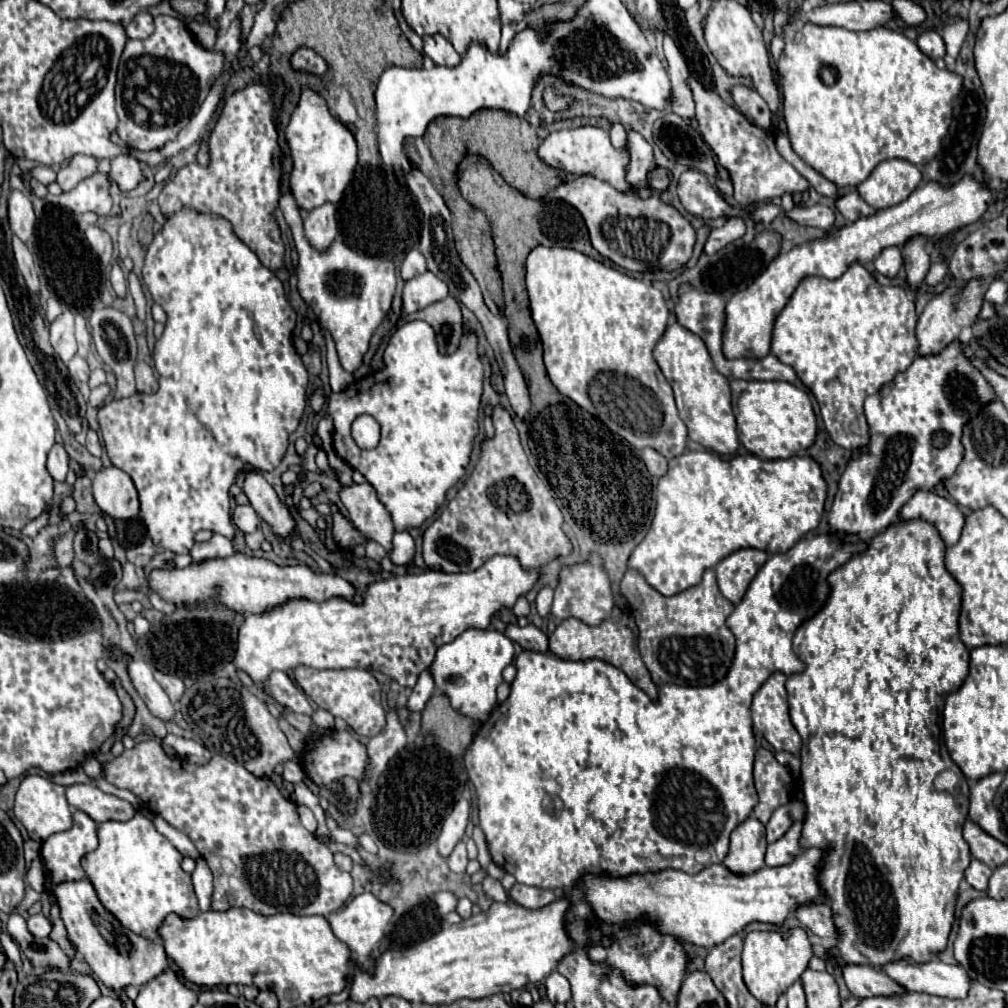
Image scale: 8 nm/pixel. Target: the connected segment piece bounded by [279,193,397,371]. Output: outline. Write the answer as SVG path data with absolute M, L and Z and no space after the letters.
M289 193L280 196L279 207L285 215L287 225L291 227L293 241L299 253L297 265L299 295L305 299L307 305L311 305L313 313L321 319L323 327L327 327L329 333L333 335L341 367L345 371L357 371L363 355L369 349L371 335L391 309L391 299L397 285L395 265L387 259L357 255L341 241L335 241L327 253L319 253L307 243L303 235L300 209L297 209Z

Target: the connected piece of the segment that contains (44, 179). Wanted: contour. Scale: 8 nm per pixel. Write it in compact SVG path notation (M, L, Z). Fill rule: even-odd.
M39 165L39 167L33 167L31 171L29 171L29 175L31 177L35 177L35 179L39 179L41 183L45 183L45 185L49 185L49 183L53 183L55 181L55 171L51 169L51 167L45 167L45 165Z

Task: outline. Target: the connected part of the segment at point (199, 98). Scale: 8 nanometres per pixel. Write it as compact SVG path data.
M157 15L155 31L147 39L129 39L117 71L117 135L137 151L161 149L191 121L205 101L211 85L223 71L221 51L209 51L197 43L177 17Z

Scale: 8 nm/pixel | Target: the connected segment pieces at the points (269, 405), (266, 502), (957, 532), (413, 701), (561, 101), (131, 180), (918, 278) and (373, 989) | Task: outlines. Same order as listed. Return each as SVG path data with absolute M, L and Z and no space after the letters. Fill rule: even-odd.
M183 209L175 213L171 219L165 221L163 229L159 235L155 235L153 243L149 245L147 257L145 257L145 267L143 267L143 283L149 287L153 301L159 303L165 313L167 313L167 325L165 333L161 339L155 343L153 359L155 359L155 369L159 373L159 391L155 395L133 395L125 399L113 399L107 401L105 405L99 407L99 425L101 425L101 435L105 441L105 451L111 459L111 463L133 479L137 491L139 491L139 501L141 501L141 519L145 521L147 535L157 547L163 547L173 553L189 553L195 541L195 533L199 529L209 529L213 533L225 535L231 541L235 539L235 527L231 521L230 494L229 489L235 483L237 475L241 473L243 467L251 465L253 469L259 471L273 471L281 459L285 457L285 451L289 447L289 435L297 429L299 419L305 411L307 405L307 388L309 375L301 357L295 353L293 343L291 343L291 331L295 327L295 311L285 299L285 291L281 281L271 273L267 267L261 265L257 255L241 243L231 231L229 221L217 217L217 215L203 215L195 213L193 209Z
M247 473L243 491L257 515L271 527L273 535L283 539L291 539L295 535L295 519L291 517L287 505L277 497L275 489L259 473Z
M917 491L901 509L899 519L907 521L919 517L931 521L939 529L947 545L955 545L961 537L961 529L965 527L965 515L961 513L961 509L933 491Z
M423 671L423 673L419 675L417 685L413 687L413 693L411 693L409 701L407 701L407 711L409 711L409 713L423 711L423 707L425 707L427 699L431 697L433 689L435 689L435 681L433 681L433 677L429 675L429 671Z
M547 87L547 89L543 91L543 103L545 103L545 107L547 107L549 111L559 113L559 111L567 111L567 109L569 109L569 105L573 103L573 97L569 97L569 95L559 95L553 87Z
M119 155L117 159L111 161L109 177L111 177L111 181L115 181L119 185L121 191L131 191L141 183L143 173L141 173L141 165L135 157Z
M913 237L911 241L907 241L901 249L903 253L903 259L905 259L905 269L907 269L907 283L911 289L917 289L929 267L931 267L931 261L929 261L929 255L927 255L927 249L925 249L925 239L923 237Z
M569 889L563 891L563 895L557 897L553 903L537 911L529 911L509 897L505 903L495 901L487 911L471 915L461 923L447 926L446 921L443 921L443 928L427 941L421 941L403 951L381 953L375 961L373 975L357 967L353 987L351 987L351 999L357 1003L365 1003L369 997L397 995L411 1003L419 1001L429 1005L449 1005L455 999L463 999L463 997L483 999L483 997L491 997L493 993L509 993L513 989L521 989L525 987L525 977L529 983L537 983L549 973L553 973L565 955L577 951L577 945L565 931L565 915L571 905L567 895L569 895Z

